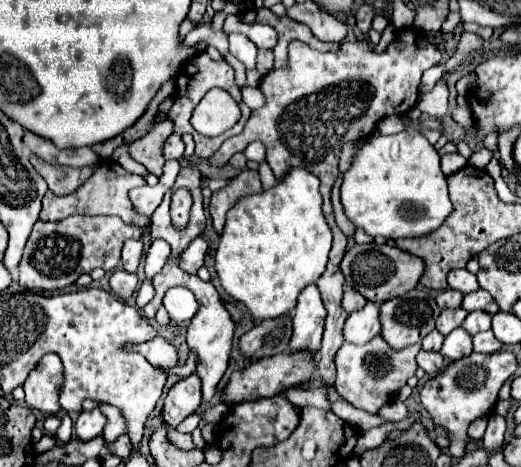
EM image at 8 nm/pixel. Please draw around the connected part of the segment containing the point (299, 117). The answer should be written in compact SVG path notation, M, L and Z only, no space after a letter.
M403 27L399 29L397 37L391 41L391 45L383 51L377 53L373 47L369 47L369 43L365 41L355 41L355 43L341 43L337 51L315 51L309 49L307 45L301 45L299 41L291 41L289 45L289 59L287 65L281 69L273 69L271 73L267 73L261 79L261 93L265 95L265 105L261 109L255 109L249 117L249 121L245 123L245 129L241 135L227 139L219 151L215 151L209 157L209 165L213 167L225 167L227 161L231 159L231 155L243 151L253 139L261 141L267 149L267 163L273 169L275 177L281 179L285 175L285 171L293 165L303 167L307 171L311 171L313 175L317 175L321 179L321 195L323 195L323 215L327 219L327 225L333 231L333 249L329 253L329 263L325 273L321 275L321 279L317 281L317 287L321 291L325 309L327 309L327 319L325 319L325 333L323 333L323 343L321 349L317 353L317 375L319 381L327 387L333 387L335 383L335 363L333 357L339 349L339 345L343 343L343 325L347 319L345 309L341 307L341 295L343 295L343 283L345 277L339 269L339 261L345 255L345 247L347 247L347 237L341 233L341 229L335 225L333 219L333 209L331 209L331 187L335 183L335 179L339 177L339 153L341 153L341 145L347 141L357 141L369 133L375 131L377 123L385 117L385 115L395 115L397 111L401 111L405 105L411 109L417 103L419 97L419 81L425 69L437 65L441 61L441 51L437 45L429 43L425 33L419 33L419 29L411 29L411 27Z

